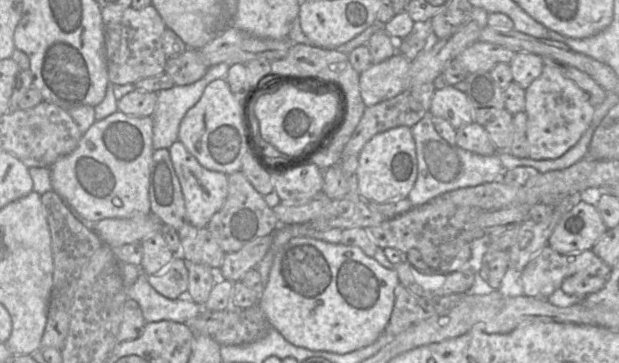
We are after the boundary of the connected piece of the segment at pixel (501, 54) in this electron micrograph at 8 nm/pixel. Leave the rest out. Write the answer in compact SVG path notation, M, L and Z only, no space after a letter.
M476 42L461 52L456 60L469 73L487 73L499 63L509 64L514 57L512 50L494 43Z

